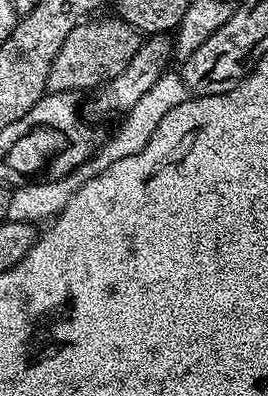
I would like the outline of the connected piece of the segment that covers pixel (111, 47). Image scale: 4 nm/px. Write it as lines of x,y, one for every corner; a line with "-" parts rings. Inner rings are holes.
116,17
97,18
80,22
75,29
71,29
71,33
67,33
48,74
47,89
51,93
67,91
82,93
81,91
96,89
102,83
119,77
119,73
127,69
127,61
131,61
131,57
141,48
142,32
136,31
130,23

